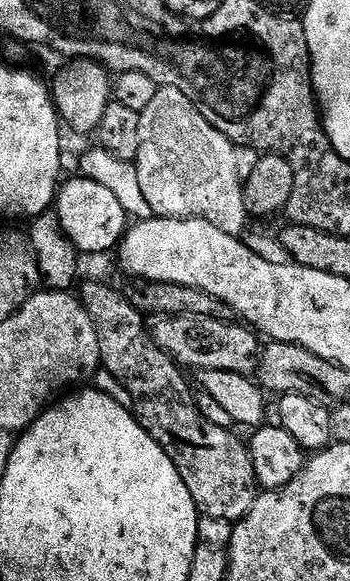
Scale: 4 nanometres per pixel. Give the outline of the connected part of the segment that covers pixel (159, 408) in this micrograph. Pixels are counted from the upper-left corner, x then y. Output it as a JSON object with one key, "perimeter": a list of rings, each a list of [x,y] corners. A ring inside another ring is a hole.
{"perimeter":[[[85,282],[78,287],[77,297],[93,320],[102,369],[123,385],[126,397],[131,397],[129,406],[135,418],[173,460],[200,515],[232,524],[246,518],[260,489],[248,443],[242,442],[234,429],[217,428],[205,420],[195,403],[196,391],[183,375],[186,373],[155,344],[148,327],[143,327],[144,315],[129,304],[122,289],[114,290],[107,282]]]}

